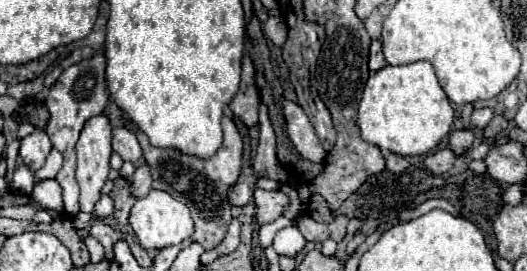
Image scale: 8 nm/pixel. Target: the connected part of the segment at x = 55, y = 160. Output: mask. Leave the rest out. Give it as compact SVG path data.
M52 149L46 163L44 163L44 167L38 173L34 173L34 179L36 181L38 179L52 179L60 171L60 167L62 167L62 153L58 149Z

